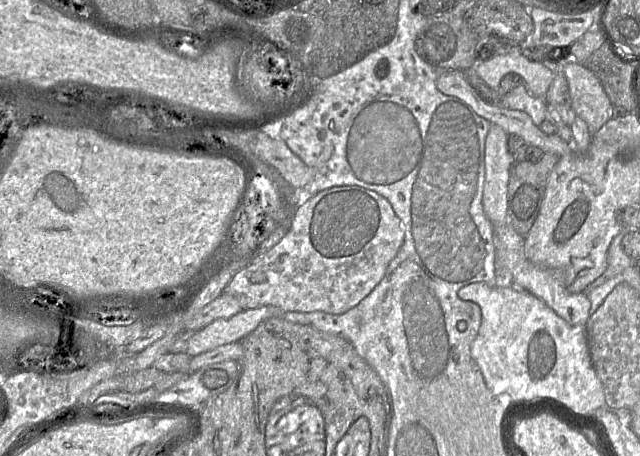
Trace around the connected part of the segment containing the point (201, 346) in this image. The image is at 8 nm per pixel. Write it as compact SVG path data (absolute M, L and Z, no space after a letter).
M260 306L243 309L229 318L216 319L190 338L185 353L194 357L221 345L240 342L261 322L283 316L283 313L278 307Z

